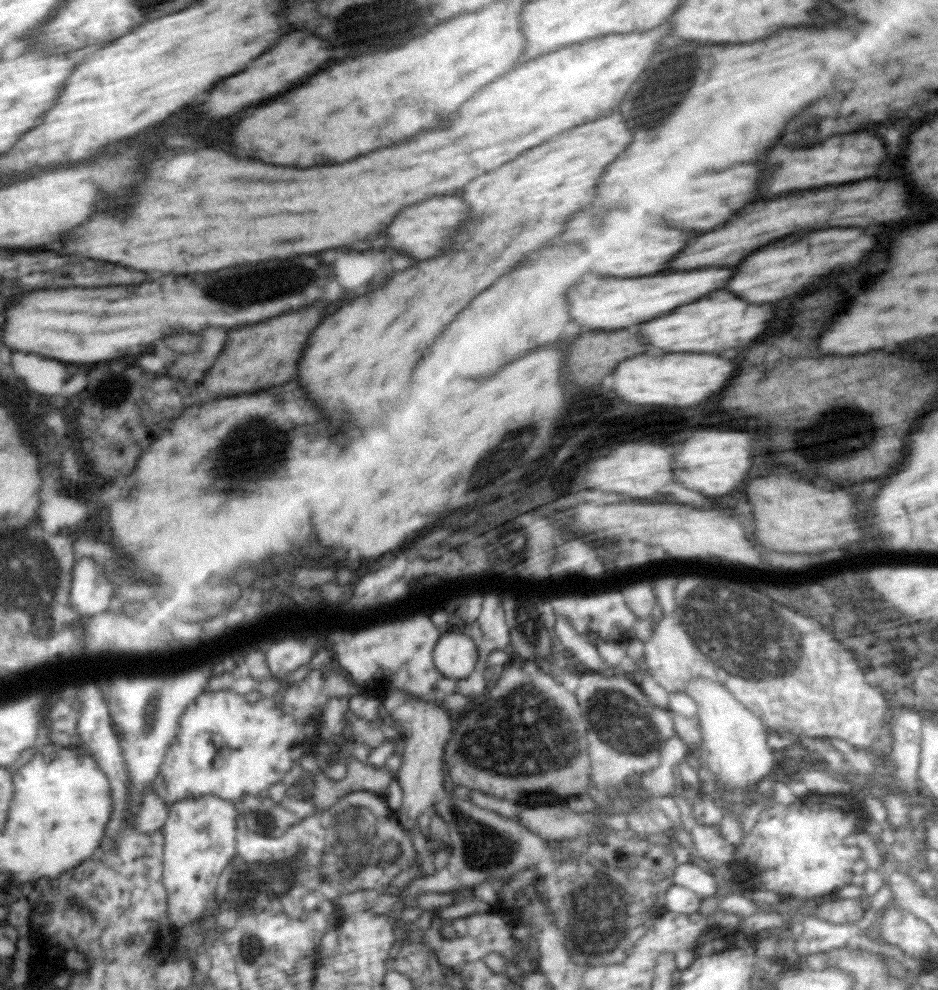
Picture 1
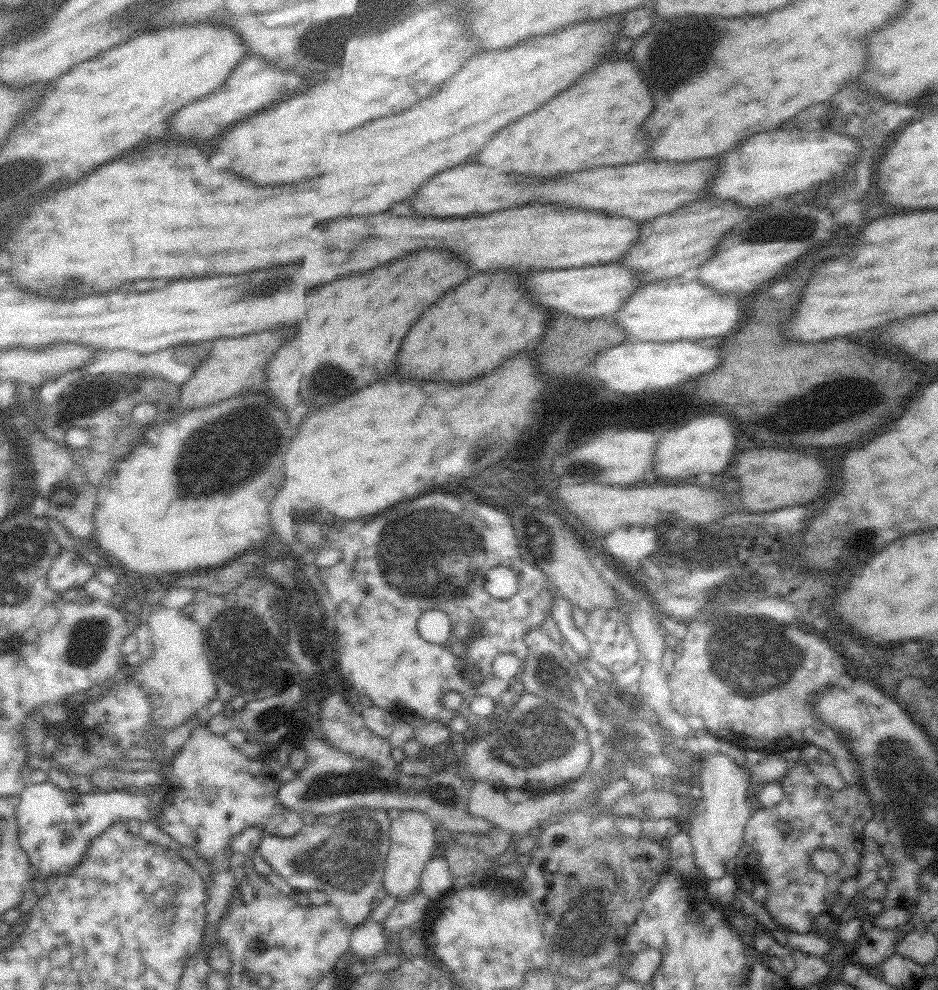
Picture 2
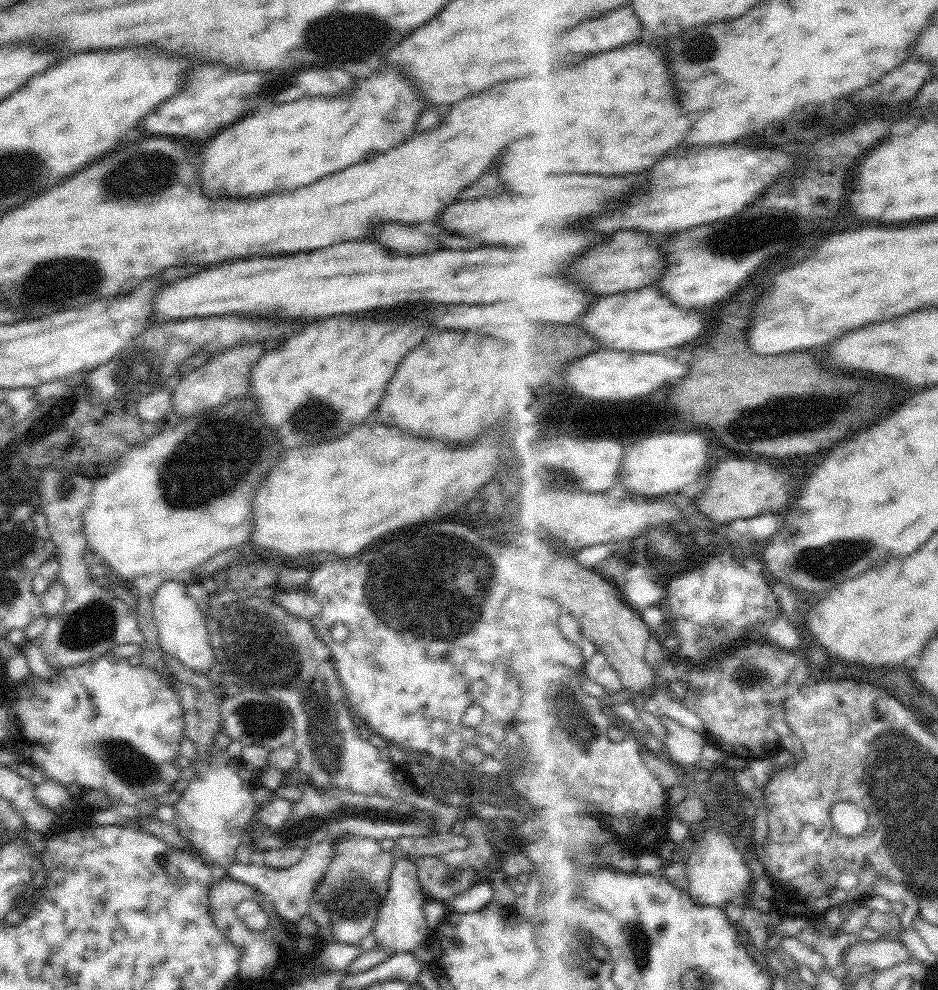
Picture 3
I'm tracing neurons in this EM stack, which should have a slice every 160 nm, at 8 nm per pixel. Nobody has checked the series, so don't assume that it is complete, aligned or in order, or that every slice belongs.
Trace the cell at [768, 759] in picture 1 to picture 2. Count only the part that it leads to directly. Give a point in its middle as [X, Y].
[716, 827]

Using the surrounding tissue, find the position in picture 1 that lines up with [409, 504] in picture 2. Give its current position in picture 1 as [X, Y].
[415, 546]

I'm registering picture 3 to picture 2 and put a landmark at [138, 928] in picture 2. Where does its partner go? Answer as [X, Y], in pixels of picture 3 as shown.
[140, 921]

